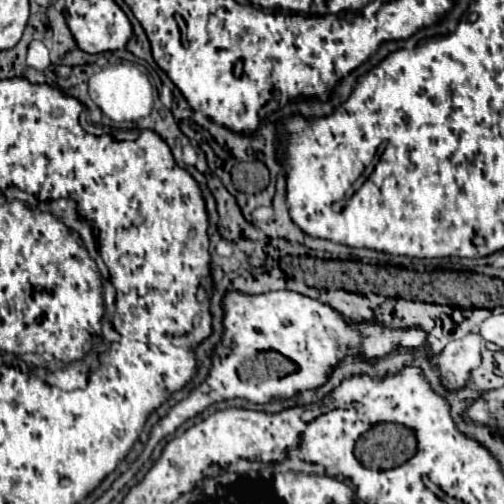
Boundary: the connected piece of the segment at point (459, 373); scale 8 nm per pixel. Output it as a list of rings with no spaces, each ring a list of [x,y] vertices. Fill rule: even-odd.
[[[475,333],[447,343],[445,351],[435,359],[443,375],[445,387],[459,389],[465,385],[469,371],[481,363],[481,349],[483,349],[483,339],[481,335]]]

